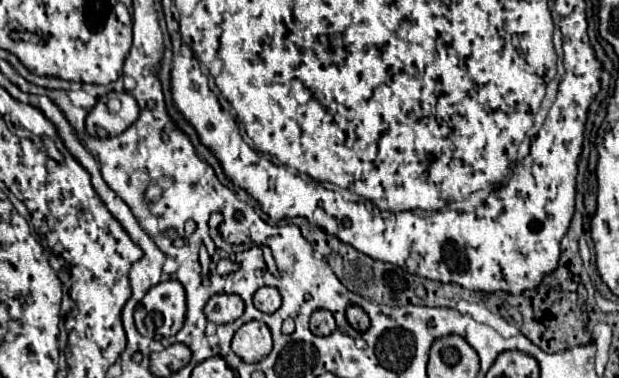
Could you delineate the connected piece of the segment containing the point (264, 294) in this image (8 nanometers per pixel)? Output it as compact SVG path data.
M263 286L255 292L253 296L253 304L257 310L265 312L265 314L273 314L279 306L281 306L281 294L277 288L269 288L269 286Z

